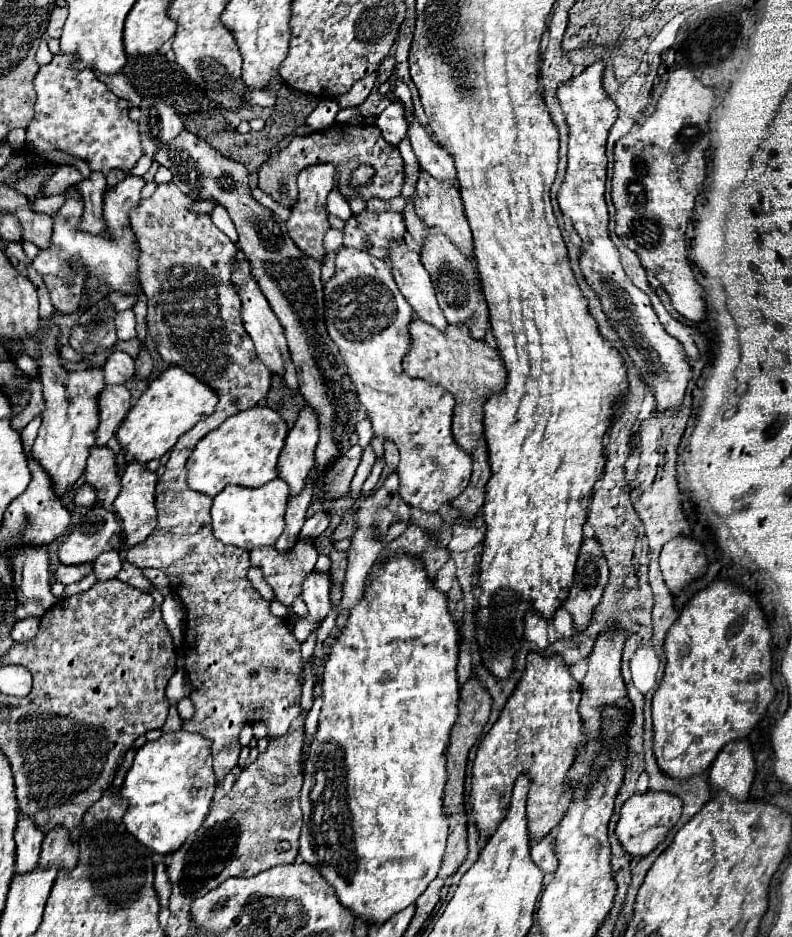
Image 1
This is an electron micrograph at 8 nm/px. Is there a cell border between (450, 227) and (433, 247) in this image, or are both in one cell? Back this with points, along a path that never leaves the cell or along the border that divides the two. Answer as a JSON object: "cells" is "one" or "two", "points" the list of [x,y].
{"cells":"two","points":[[430,232],[441,233],[443,237],[446,237],[458,248],[463,257],[467,258],[467,261],[474,264]]}

